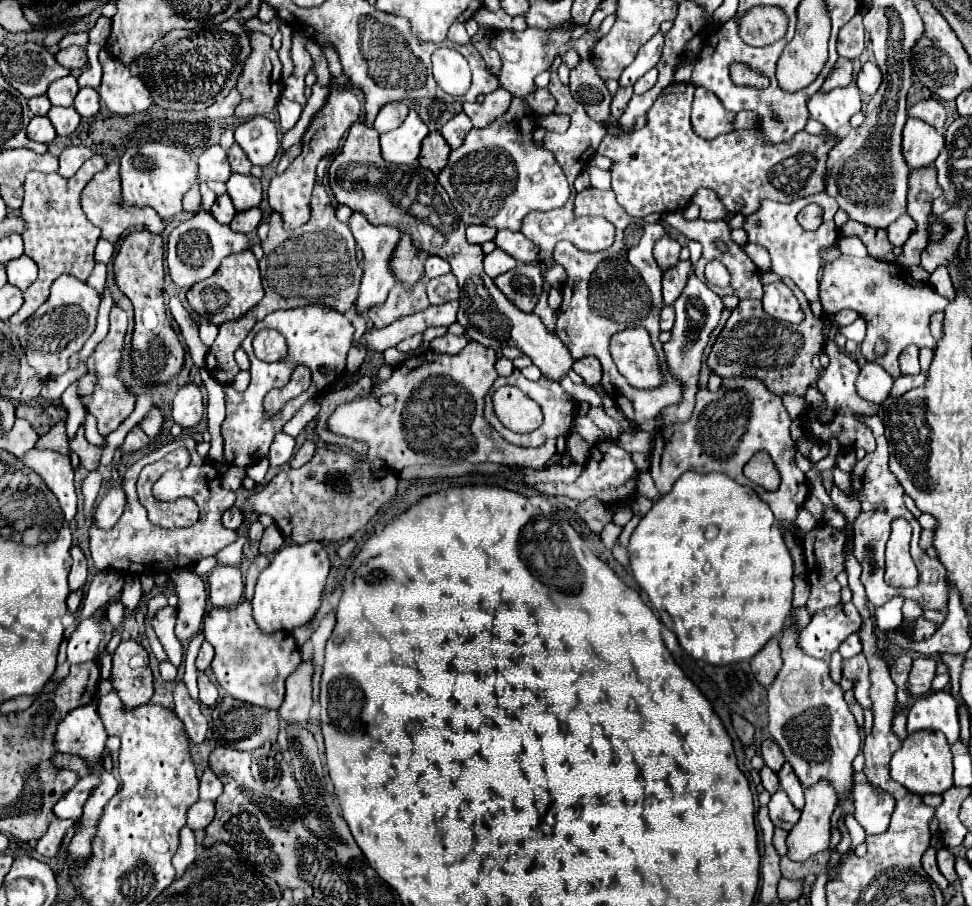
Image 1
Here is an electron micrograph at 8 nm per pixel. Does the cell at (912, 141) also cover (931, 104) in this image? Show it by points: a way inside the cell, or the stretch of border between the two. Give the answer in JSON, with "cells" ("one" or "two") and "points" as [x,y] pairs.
{"cells":"two","points":[[908,116],[926,121],[943,134]]}

